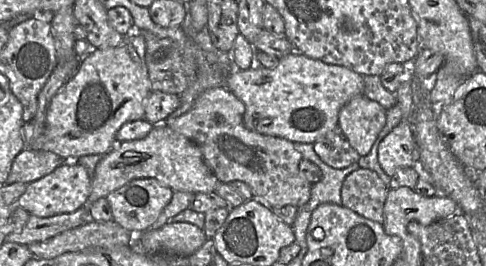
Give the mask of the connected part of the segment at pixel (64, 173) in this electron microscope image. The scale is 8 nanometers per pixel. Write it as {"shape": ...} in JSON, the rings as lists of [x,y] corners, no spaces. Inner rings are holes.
{"shape":[[[65,161],[50,174],[28,183],[25,192],[18,199],[18,204],[31,215],[39,217],[72,213],[86,204],[91,188],[88,170],[77,161]]]}

